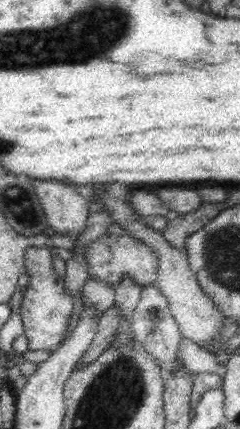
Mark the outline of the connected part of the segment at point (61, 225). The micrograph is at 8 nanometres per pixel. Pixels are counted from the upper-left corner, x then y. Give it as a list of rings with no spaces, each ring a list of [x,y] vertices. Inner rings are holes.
[[[32,181],[36,189],[41,207],[48,219],[48,225],[61,236],[71,236],[75,241],[87,227],[89,213],[89,201],[86,195],[77,195],[73,185],[67,183],[57,183],[57,181]]]

